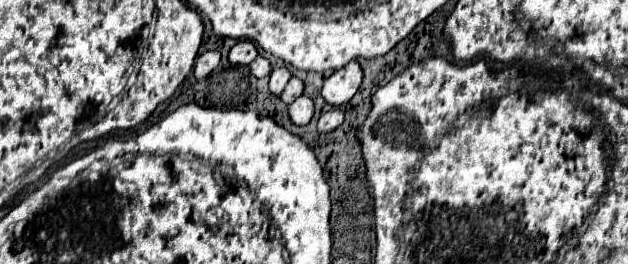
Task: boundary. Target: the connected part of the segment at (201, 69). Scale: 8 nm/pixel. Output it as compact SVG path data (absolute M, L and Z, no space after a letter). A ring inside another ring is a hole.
M211 50L211 52L203 52L199 58L197 58L197 64L195 64L195 78L207 78L221 62L221 52L217 50Z

